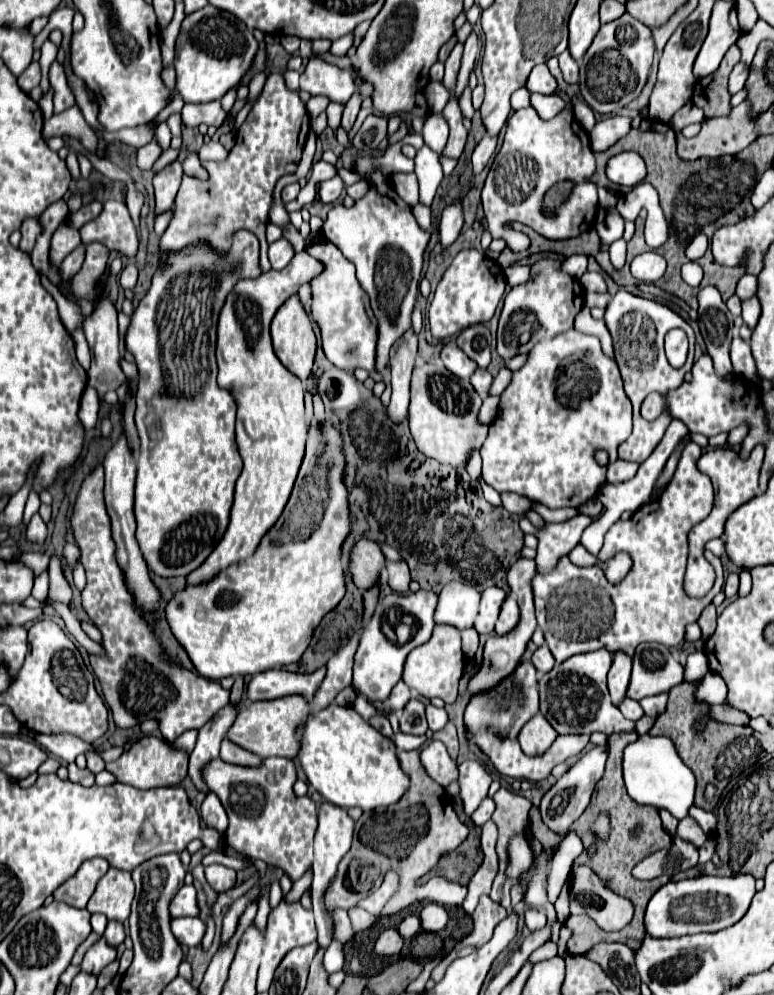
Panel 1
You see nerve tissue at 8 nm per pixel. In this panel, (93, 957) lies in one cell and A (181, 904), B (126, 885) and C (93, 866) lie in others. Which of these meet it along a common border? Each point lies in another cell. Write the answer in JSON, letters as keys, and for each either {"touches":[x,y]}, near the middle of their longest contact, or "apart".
{"A":"apart","B":"apart","C":"apart"}

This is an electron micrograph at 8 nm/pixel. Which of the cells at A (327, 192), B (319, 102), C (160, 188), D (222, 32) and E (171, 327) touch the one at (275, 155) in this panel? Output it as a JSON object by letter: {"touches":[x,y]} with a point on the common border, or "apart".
{"A":"apart","B":{"touches":[307,111]},"C":{"touches":[177,190]},"D":"apart","E":{"touches":[227,245]}}

